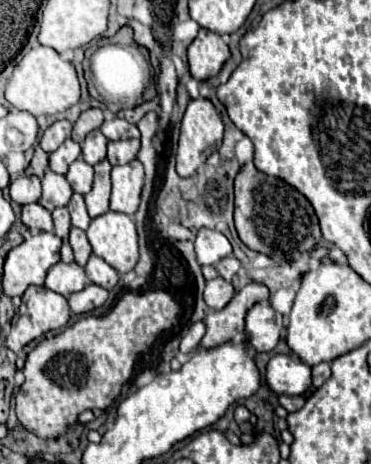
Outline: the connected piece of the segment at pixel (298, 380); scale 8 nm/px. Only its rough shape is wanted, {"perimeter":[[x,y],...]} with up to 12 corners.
{"perimeter":[[293,356],[267,362],[267,388],[299,396],[311,386],[311,368]]}

